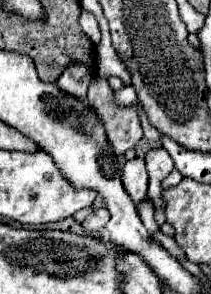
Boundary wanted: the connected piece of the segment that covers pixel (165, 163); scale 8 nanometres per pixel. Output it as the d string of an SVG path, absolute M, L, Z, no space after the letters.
M155 148L145 156L145 164L147 164L147 174L149 174L149 192L147 196L153 200L153 204L157 204L157 214L155 220L159 226L163 226L165 222L165 214L163 214L163 204L161 204L161 182L167 178L167 174L175 168L169 152L165 148Z

